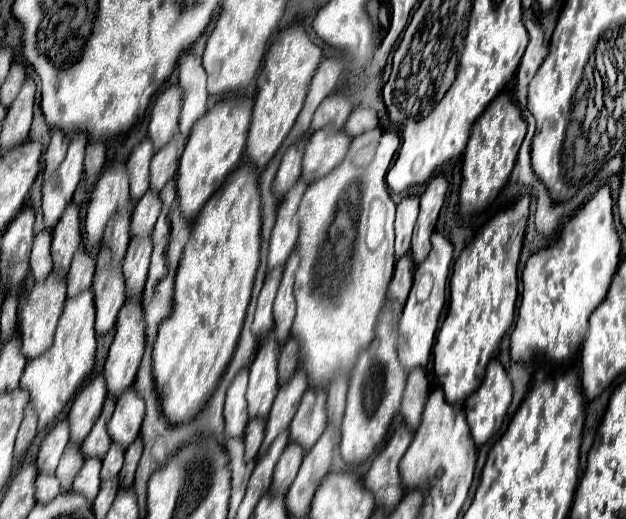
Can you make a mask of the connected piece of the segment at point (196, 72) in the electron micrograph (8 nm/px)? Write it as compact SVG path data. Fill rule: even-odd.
M183 52L177 62L179 70L179 86L183 88L183 106L179 116L179 132L189 136L191 126L207 112L207 88L205 88L205 70L201 66L201 58Z

